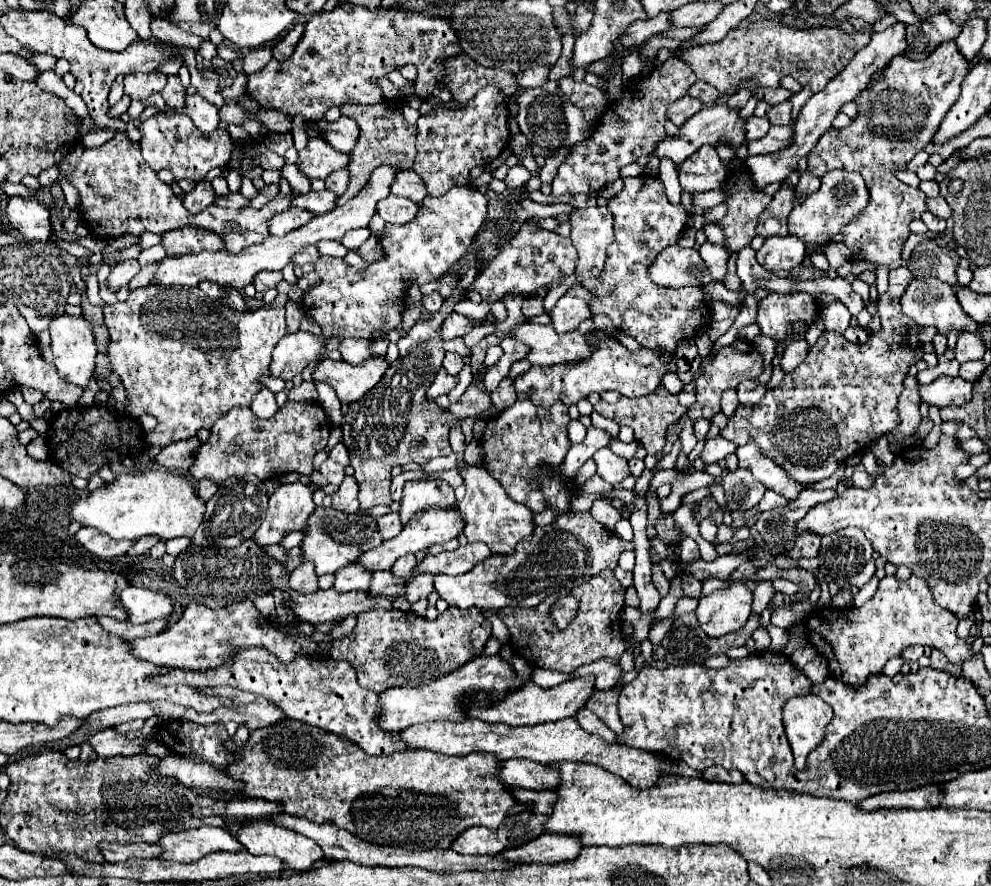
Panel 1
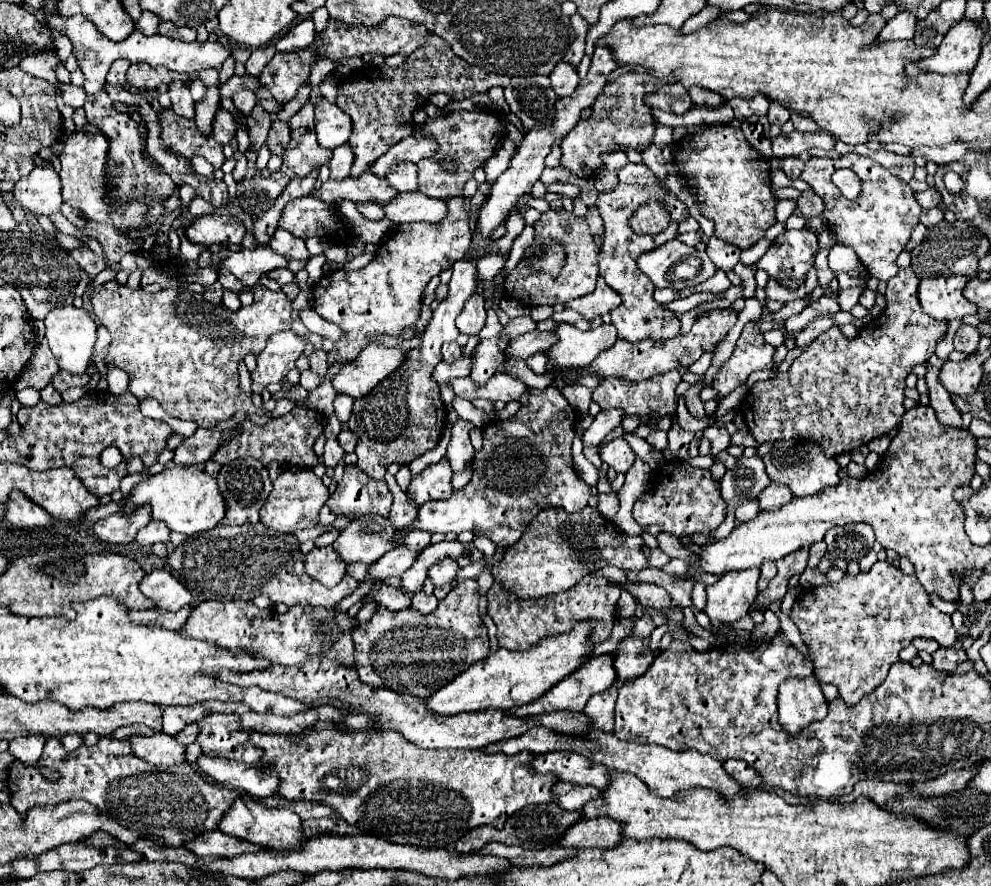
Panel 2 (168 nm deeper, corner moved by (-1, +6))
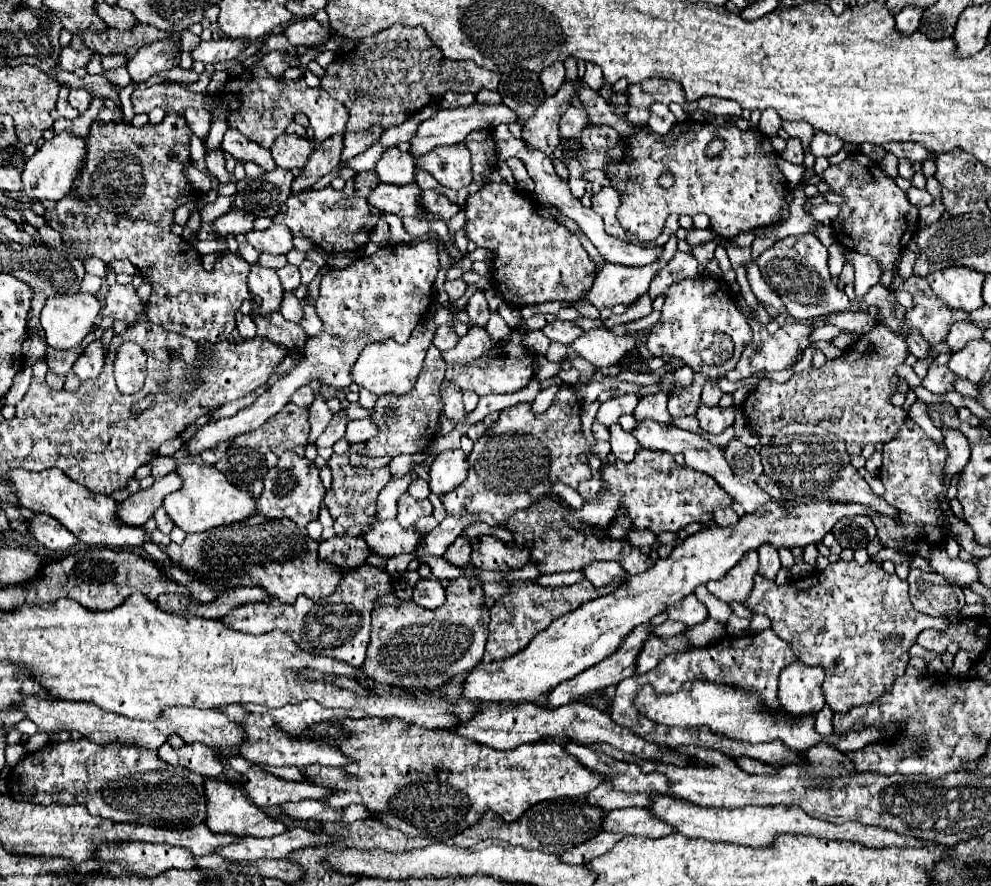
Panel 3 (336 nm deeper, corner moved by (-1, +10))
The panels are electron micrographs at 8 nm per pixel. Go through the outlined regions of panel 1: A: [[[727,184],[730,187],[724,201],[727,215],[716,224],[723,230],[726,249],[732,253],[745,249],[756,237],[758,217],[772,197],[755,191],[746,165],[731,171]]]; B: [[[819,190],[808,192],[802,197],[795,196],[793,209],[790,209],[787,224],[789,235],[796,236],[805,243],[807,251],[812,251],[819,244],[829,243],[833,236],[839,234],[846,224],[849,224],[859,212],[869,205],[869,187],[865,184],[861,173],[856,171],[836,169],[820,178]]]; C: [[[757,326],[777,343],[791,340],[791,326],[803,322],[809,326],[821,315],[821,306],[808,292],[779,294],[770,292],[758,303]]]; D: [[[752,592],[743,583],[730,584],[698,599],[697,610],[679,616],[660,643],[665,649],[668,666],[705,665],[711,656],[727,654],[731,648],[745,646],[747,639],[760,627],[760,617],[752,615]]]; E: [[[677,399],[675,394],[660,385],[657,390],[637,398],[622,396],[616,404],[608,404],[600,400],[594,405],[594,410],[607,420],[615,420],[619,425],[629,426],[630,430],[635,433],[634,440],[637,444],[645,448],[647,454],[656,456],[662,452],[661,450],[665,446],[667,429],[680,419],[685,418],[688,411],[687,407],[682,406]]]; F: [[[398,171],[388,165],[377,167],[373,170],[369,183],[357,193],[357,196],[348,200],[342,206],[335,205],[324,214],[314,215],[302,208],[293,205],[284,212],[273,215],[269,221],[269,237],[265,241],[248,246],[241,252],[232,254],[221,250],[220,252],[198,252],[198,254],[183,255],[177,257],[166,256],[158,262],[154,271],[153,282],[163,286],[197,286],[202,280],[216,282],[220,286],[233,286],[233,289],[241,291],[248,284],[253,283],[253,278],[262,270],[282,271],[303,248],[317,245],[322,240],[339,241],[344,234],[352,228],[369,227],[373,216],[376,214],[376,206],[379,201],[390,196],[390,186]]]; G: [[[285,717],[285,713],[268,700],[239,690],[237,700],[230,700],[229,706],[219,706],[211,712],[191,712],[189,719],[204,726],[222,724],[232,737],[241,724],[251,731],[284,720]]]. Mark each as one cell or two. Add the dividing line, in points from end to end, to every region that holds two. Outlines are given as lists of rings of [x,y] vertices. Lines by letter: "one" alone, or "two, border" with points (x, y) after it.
A: one
B: one
C: one
D: two, border (694, 612), (698, 625), (710, 638), (719, 638), (731, 631), (739, 630), (751, 614)
E: one
F: two, border (314, 215), (307, 223), (292, 229), (284, 235), (269, 235)
G: one

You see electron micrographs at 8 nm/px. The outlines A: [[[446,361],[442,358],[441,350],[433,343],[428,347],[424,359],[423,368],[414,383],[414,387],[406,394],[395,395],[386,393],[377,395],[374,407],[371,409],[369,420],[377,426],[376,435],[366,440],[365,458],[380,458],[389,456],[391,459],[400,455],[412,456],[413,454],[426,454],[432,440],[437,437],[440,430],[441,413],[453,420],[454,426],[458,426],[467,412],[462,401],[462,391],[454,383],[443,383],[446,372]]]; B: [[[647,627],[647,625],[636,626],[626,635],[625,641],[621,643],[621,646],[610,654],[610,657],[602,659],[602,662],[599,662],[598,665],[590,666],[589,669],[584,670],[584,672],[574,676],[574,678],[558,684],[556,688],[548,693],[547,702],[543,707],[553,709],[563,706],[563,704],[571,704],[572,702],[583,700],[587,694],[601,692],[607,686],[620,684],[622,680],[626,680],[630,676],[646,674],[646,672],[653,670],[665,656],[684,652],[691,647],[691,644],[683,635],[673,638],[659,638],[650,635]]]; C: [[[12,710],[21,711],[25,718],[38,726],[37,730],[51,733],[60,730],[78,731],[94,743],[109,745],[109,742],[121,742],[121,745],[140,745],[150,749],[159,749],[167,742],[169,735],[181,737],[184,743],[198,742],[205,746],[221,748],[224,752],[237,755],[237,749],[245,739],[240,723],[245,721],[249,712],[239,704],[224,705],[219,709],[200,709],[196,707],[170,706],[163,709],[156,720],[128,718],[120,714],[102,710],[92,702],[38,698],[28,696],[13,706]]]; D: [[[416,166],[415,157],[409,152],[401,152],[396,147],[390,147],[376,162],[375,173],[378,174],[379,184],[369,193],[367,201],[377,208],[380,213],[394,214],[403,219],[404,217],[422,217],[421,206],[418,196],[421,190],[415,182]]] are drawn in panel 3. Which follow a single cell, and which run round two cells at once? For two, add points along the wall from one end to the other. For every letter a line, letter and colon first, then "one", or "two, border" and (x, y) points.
A: two, border (443, 383), (439, 387), (443, 412)
B: two, border (650, 636), (643, 642), (635, 658), (635, 674)
C: two, border (218, 711), (221, 711), (238, 725)
D: two, border (380, 182), (397, 185), (411, 181), (414, 182)

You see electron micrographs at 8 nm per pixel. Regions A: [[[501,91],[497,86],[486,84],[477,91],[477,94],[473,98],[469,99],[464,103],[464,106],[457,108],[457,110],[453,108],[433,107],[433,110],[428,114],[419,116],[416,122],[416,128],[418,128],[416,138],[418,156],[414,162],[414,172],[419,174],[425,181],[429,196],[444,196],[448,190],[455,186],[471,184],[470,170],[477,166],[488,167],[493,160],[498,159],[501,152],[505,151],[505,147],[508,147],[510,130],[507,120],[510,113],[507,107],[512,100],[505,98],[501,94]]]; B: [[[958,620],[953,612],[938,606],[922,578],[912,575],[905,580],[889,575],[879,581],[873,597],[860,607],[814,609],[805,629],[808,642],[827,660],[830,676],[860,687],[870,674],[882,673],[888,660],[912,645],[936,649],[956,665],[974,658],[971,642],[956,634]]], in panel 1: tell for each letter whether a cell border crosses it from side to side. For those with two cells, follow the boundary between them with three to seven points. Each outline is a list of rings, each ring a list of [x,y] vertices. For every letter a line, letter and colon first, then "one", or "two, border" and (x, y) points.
A: one
B: one

